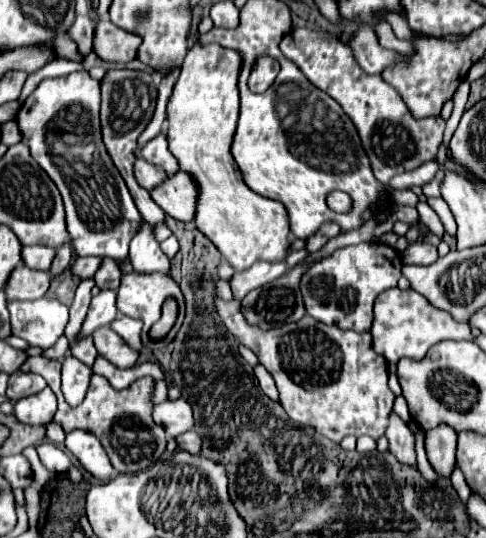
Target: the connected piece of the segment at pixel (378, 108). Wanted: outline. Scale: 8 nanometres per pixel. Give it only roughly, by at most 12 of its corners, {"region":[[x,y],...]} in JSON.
{"region":[[325,31],[281,39],[351,117],[381,185],[437,155],[441,115],[415,119]]}

